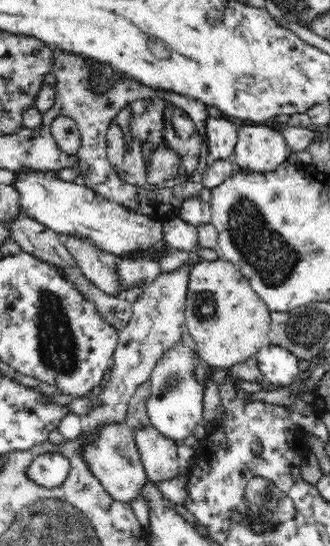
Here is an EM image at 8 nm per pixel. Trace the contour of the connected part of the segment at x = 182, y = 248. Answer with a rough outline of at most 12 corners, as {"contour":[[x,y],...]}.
{"contour":[[174,215],[163,222],[165,244],[203,261],[221,258],[219,250],[199,245],[197,227]]}

